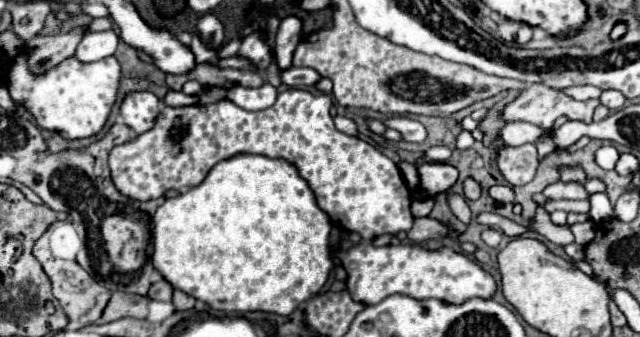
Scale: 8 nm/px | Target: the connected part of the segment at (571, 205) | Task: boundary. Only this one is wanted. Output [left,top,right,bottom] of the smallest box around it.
[534,194,590,214]

